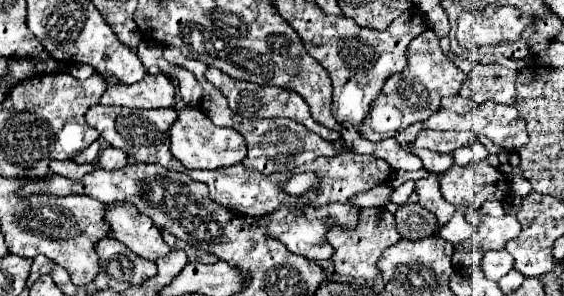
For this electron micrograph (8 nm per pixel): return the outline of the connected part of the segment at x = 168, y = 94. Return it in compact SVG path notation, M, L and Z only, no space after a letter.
M162 73L146 75L142 81L138 81L134 85L108 87L104 91L100 103L102 105L124 105L124 107L132 107L132 109L174 107L176 87Z

